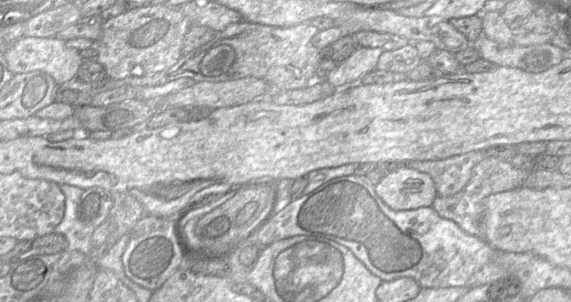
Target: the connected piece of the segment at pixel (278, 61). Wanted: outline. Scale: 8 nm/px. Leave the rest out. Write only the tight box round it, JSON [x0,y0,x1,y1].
[123,20,329,91]

